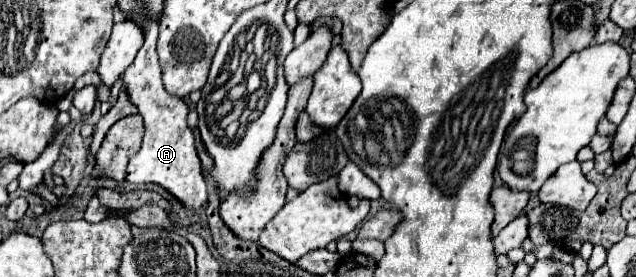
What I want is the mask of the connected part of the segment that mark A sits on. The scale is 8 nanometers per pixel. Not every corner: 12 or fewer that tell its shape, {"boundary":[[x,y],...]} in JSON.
{"boundary":[[159,23],[123,73],[145,119],[145,143],[125,181],[155,183],[195,211],[207,183],[187,125],[165,91]]}

